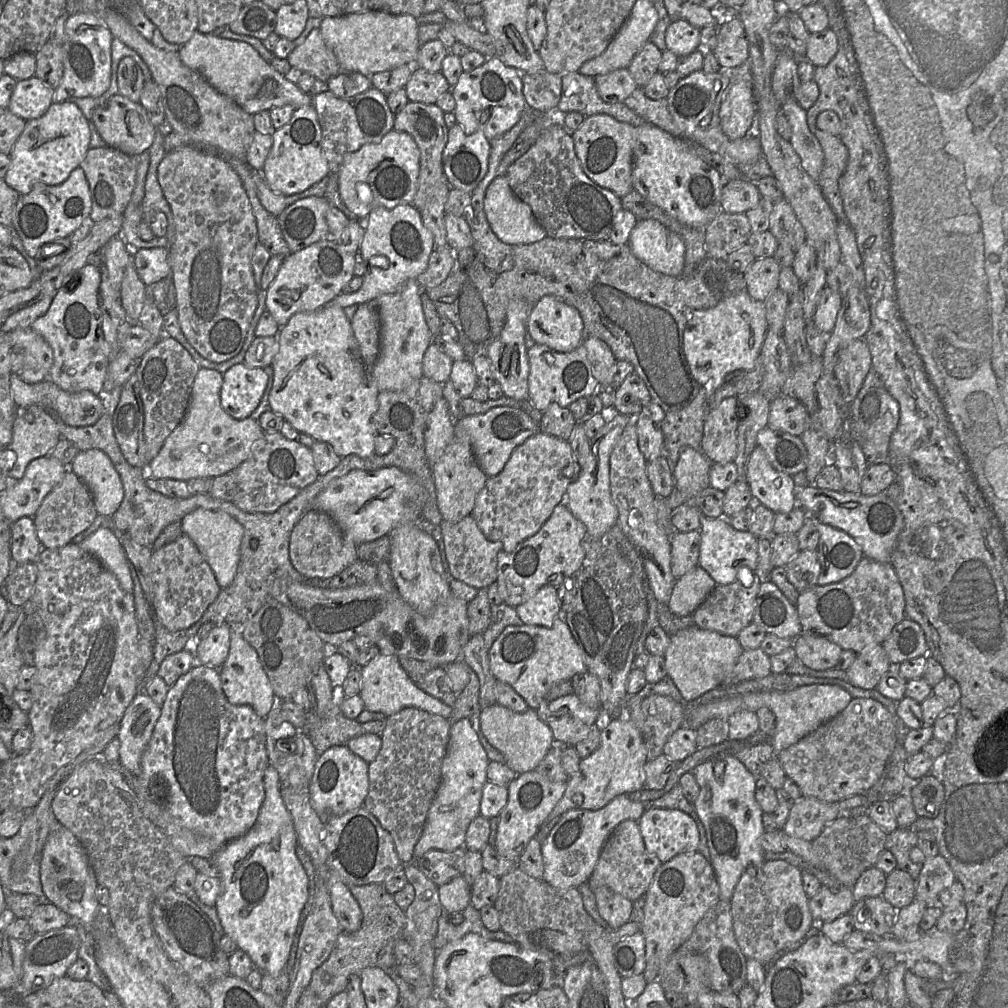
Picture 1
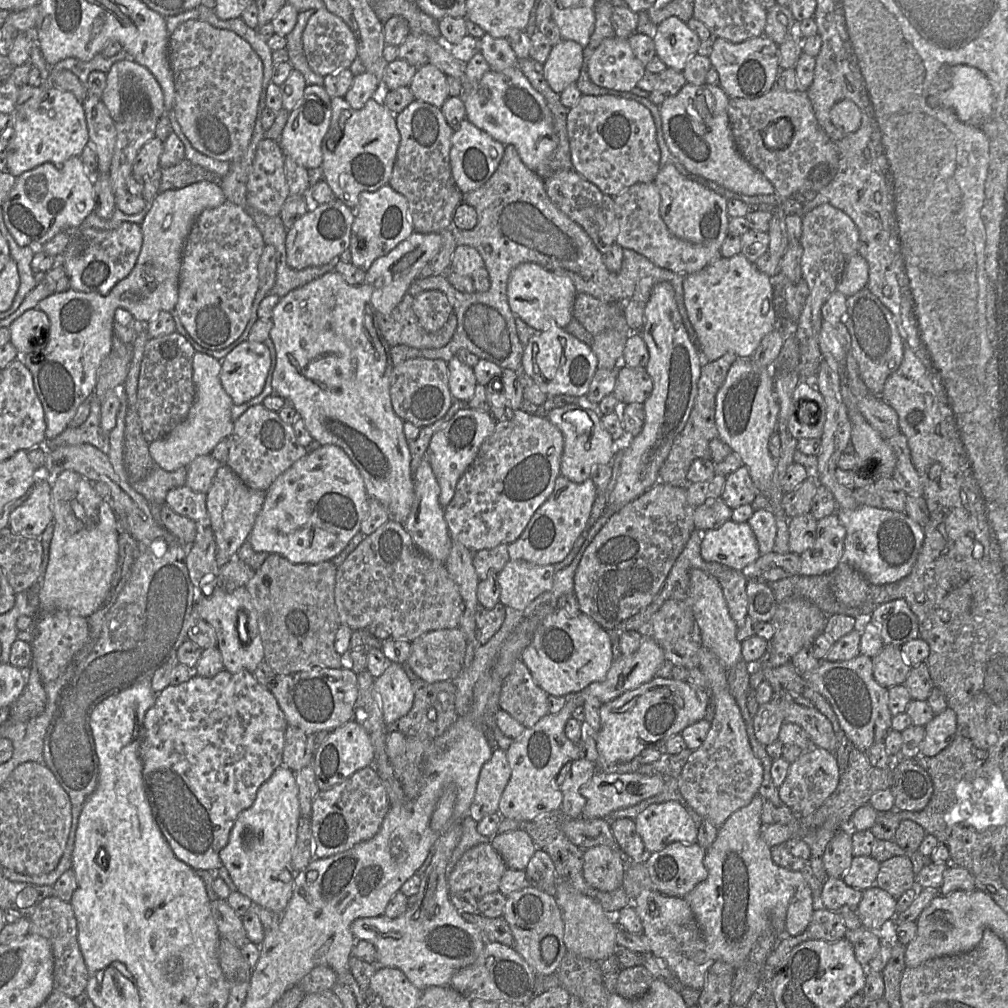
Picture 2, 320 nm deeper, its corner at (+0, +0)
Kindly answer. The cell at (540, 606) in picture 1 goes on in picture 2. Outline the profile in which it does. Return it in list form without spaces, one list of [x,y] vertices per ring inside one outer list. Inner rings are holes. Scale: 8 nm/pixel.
[[[509,560],[498,574],[501,587],[500,603],[524,610],[538,596],[551,590],[555,574],[553,565]]]

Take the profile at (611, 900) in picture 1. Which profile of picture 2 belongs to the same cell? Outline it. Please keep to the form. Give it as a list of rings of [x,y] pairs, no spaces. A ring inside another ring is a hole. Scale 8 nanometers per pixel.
[[[594,846],[584,850],[583,876],[586,883],[602,892],[622,887],[624,862],[618,852],[607,846]]]

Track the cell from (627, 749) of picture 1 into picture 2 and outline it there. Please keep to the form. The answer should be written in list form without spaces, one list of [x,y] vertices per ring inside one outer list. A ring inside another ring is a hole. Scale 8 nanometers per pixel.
[[[653,677],[638,688],[604,703],[600,709],[600,728],[595,734],[596,748],[599,754],[597,770],[598,768],[612,769],[616,763],[631,761],[646,748],[663,749],[671,736],[681,733],[687,726],[704,719],[708,702],[708,690],[690,686],[686,681]]]

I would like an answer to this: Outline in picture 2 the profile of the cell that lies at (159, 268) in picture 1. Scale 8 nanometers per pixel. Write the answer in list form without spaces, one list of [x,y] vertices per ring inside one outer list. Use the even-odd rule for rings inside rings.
[[[123,222],[117,228],[112,230],[96,230],[94,228],[86,228],[86,229],[77,228],[76,230],[64,230],[64,231],[70,231],[70,240],[65,250],[63,251],[63,255],[64,255],[63,267],[69,279],[69,288],[87,293],[96,292],[101,295],[107,295],[119,281],[126,278],[129,275],[129,273],[132,271],[138,259],[141,246],[143,243],[143,235],[140,226],[132,222]]]

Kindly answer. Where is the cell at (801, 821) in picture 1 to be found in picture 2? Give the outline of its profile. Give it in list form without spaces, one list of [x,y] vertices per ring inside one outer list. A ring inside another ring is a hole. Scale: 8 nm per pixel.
[[[812,746],[810,750],[802,751],[798,759],[790,764],[787,776],[779,788],[779,796],[782,803],[791,809],[795,817],[805,817],[815,812],[830,797],[837,788],[840,776],[841,770],[834,753]]]

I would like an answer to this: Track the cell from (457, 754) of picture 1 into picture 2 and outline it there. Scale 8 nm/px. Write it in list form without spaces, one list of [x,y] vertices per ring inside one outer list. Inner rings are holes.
[[[448,784],[431,816],[430,826],[438,838],[433,845],[432,861],[421,877],[416,903],[397,918],[385,915],[364,917],[350,925],[357,940],[365,940],[375,946],[378,966],[400,969],[421,991],[430,986],[449,986],[453,974],[473,963],[486,943],[478,927],[465,922],[449,898],[446,869],[461,837],[461,824],[450,825],[456,796],[456,785]]]

